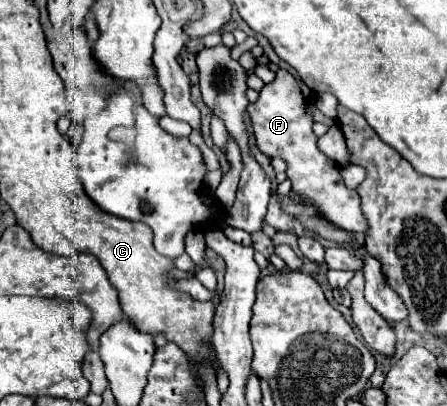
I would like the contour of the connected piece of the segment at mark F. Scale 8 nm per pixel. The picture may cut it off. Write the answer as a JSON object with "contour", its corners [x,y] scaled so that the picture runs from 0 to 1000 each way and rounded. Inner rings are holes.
{"contour":[[[624,170],[615,200],[584,219],[579,244],[562,254],[553,273],[562,283],[579,367],[602,387],[629,387],[642,397],[642,436],[655,451],[655,470],[691,490],[709,520],[754,559],[790,574],[817,574],[826,564],[826,549],[808,520],[803,480],[785,466],[776,470],[754,406],[709,367],[709,333],[696,318],[700,288],[687,273],[682,239],[664,209],[664,195],[647,175]]]}

